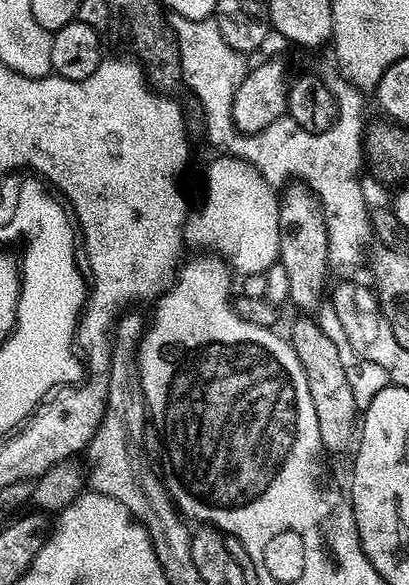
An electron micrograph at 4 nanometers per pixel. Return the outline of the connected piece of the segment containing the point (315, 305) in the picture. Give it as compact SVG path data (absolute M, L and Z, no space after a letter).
M308 190L293 191L284 196L280 204L281 209L281 254L279 262L287 269L287 277L291 280L291 293L289 303L297 306L301 313L315 313L325 299L325 282L329 279L331 268L329 266L329 234L325 224L325 212L321 209L321 202L316 195Z

